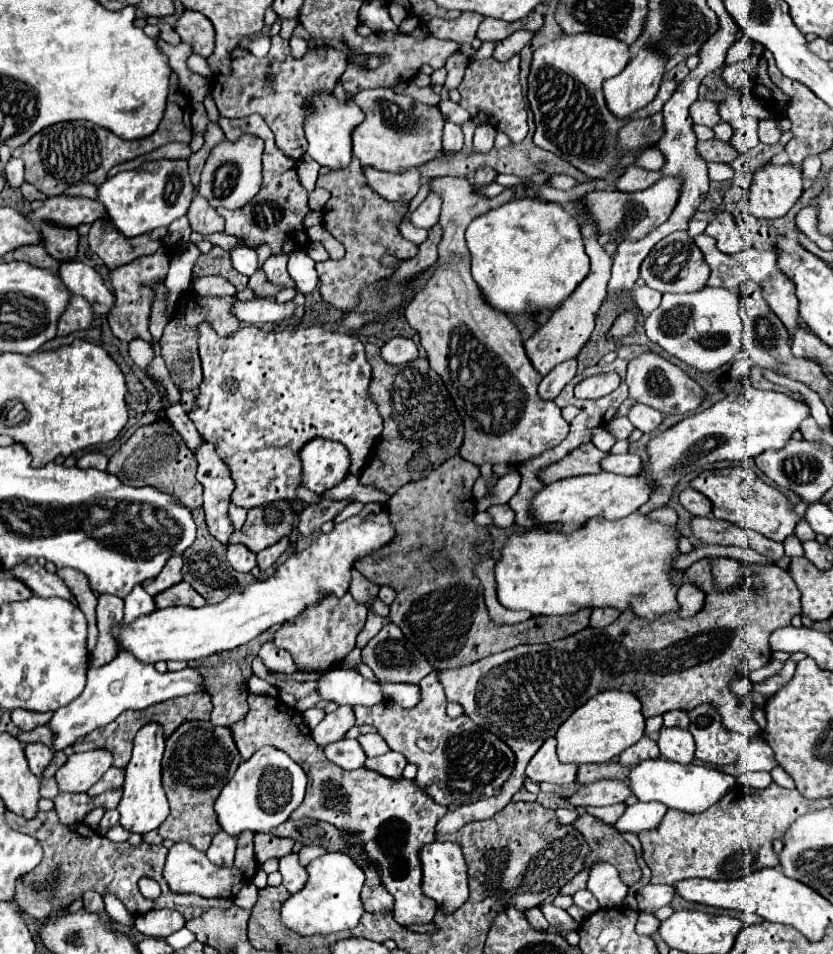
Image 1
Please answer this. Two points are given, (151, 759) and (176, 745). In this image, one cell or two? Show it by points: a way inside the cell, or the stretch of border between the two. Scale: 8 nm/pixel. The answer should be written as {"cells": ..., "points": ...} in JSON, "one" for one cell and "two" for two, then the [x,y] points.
{"cells":"two","points":[[157,830],[170,813],[167,794],[162,784],[162,760],[166,747],[166,736]]}

